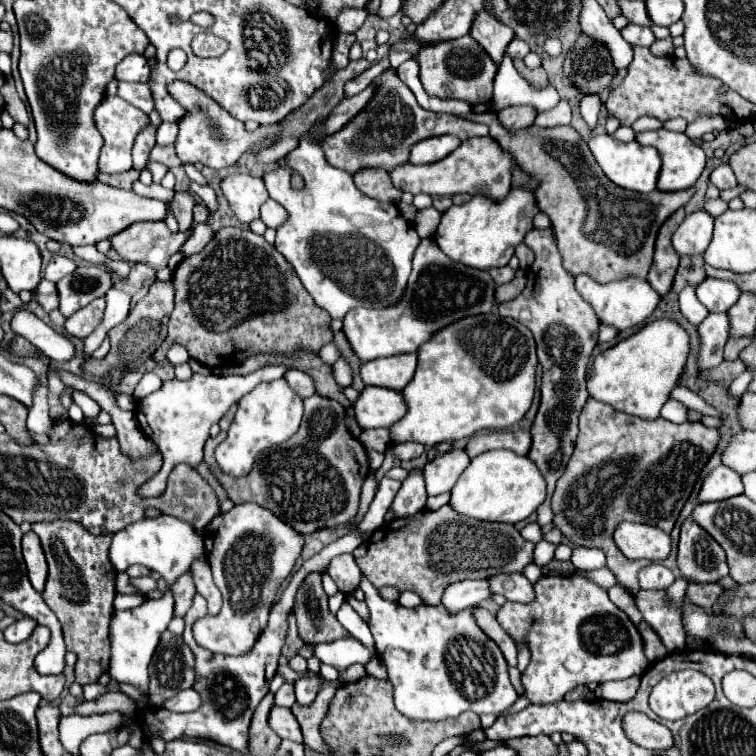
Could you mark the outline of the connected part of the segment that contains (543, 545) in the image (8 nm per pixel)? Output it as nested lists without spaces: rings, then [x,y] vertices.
[[[542,540],[540,544],[536,544],[536,550],[534,550],[534,564],[536,566],[544,566],[544,564],[548,564],[552,558],[554,558],[554,550],[556,550],[556,546],[554,544],[550,544],[550,542],[546,542],[546,540]]]

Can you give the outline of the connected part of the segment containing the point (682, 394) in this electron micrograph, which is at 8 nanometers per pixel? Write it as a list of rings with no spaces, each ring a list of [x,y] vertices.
[[[676,386],[671,392],[669,398],[676,399],[682,402],[689,409],[698,411],[704,415],[718,418],[721,417],[721,414],[715,408],[707,404],[701,397],[686,387]]]

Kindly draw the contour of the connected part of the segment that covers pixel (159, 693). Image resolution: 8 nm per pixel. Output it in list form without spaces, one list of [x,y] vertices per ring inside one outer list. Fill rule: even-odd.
[[[172,632],[160,636],[160,644],[148,666],[150,670],[150,702],[154,690],[154,706],[176,696],[194,684],[194,656],[182,638],[174,638]]]

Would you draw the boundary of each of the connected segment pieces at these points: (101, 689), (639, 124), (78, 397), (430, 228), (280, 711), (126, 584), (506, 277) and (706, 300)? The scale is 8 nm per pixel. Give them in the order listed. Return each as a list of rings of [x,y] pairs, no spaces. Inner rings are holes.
[[[90,684],[90,686],[84,686],[84,700],[94,700],[94,698],[100,698],[102,694],[108,692],[108,686],[102,686],[102,684]]]
[[[640,116],[640,120],[636,120],[636,124],[632,124],[634,132],[642,132],[642,130],[658,130],[662,128],[662,122],[650,116]]]
[[[78,391],[73,392],[73,400],[80,407],[83,414],[87,418],[94,418],[100,412],[100,407],[86,394]]]
[[[426,208],[416,212],[414,228],[420,238],[432,238],[438,228],[438,222],[440,222],[440,212],[436,208]]]
[[[274,706],[272,712],[270,712],[270,726],[280,738],[286,738],[286,740],[292,740],[292,742],[302,742],[300,726],[298,726],[296,718],[292,716],[292,712],[288,708]]]
[[[126,572],[117,574],[116,591],[118,594],[138,594],[138,590],[130,584],[130,576]]]
[[[502,266],[502,268],[492,268],[488,270],[490,276],[494,278],[496,284],[508,284],[514,278],[514,270],[510,266]]]
[[[706,278],[698,288],[696,288],[698,300],[710,310],[710,312],[728,312],[738,298],[740,298],[740,288],[730,282],[730,280],[718,280],[718,278]]]

